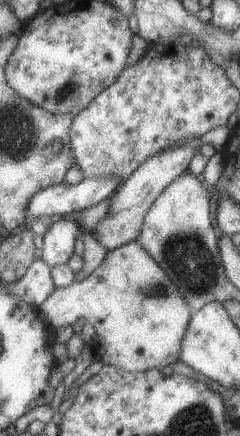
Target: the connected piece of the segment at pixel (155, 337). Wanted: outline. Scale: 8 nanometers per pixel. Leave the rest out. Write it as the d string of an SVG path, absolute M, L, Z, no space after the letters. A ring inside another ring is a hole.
M133 240L106 251L103 261L82 281L55 288L34 309L49 327L71 326L80 317L95 330L93 355L127 372L160 368L167 371L177 361L181 339L193 311L174 283Z

